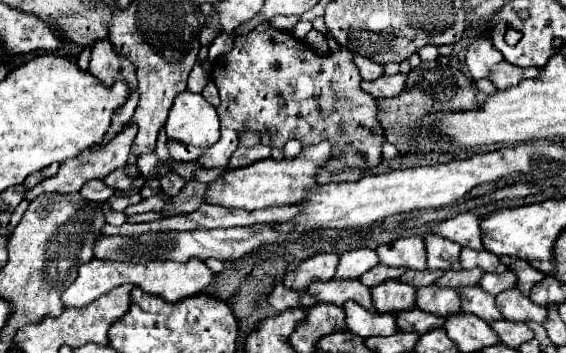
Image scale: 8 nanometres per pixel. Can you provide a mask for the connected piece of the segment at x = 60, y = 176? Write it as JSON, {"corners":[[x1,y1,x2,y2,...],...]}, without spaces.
{"corners":[[130,126,130,128,124,128,122,132,118,132,116,138,112,138,104,148,94,150,94,152,82,152,80,156,62,162,56,176,42,180,40,184,36,184,34,188,30,188,30,190,26,192,26,200,32,202,36,196,40,196,40,194,44,194,44,192,58,192,58,194,80,192,82,186,84,186,88,180,94,180,94,178,102,180,102,178,106,178,106,174,110,174,110,172,126,166,128,156,130,156,130,146,132,146,134,138,136,138,136,126]]}

